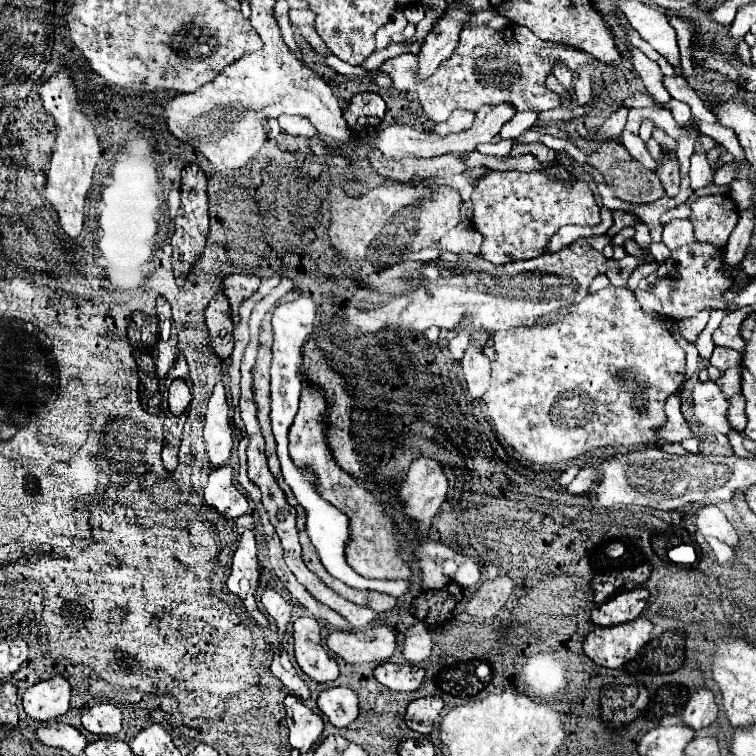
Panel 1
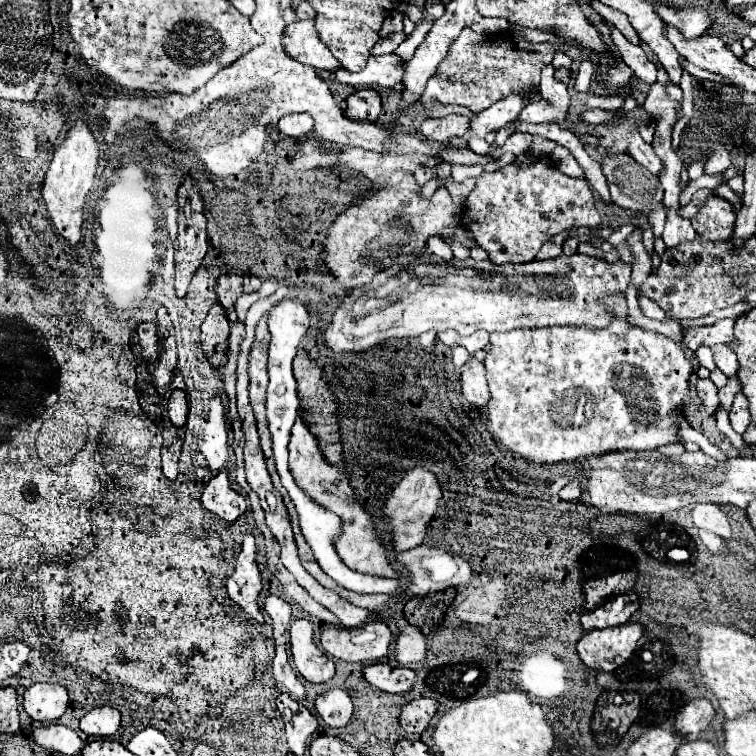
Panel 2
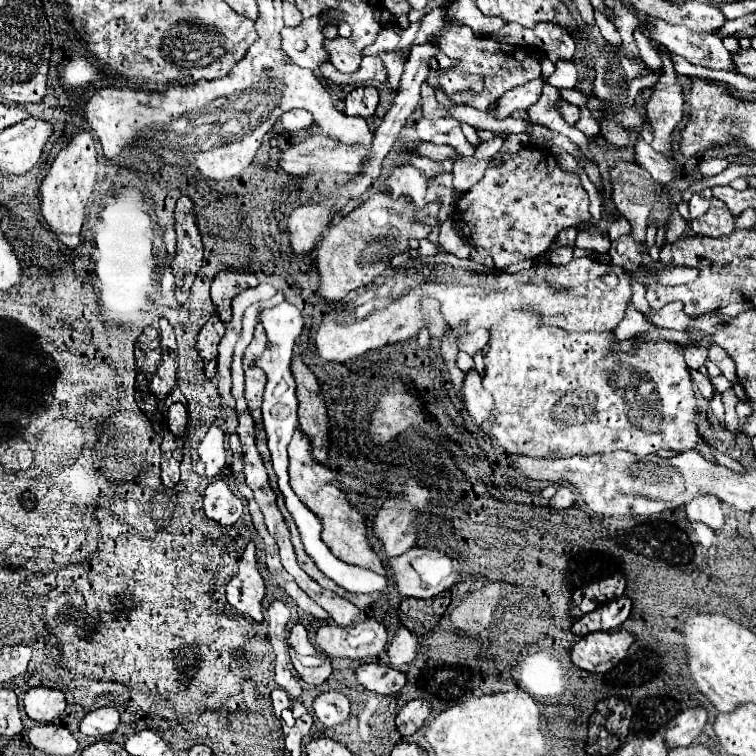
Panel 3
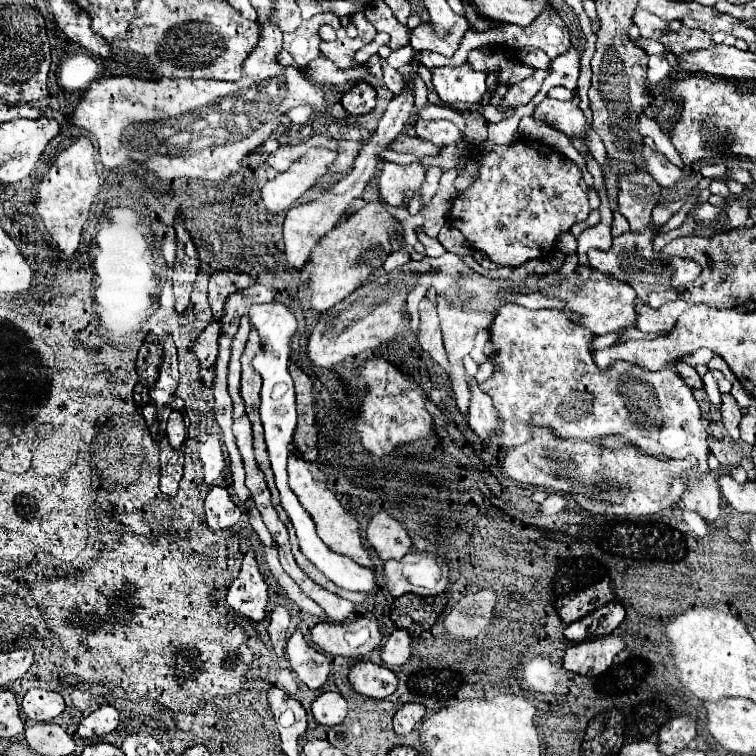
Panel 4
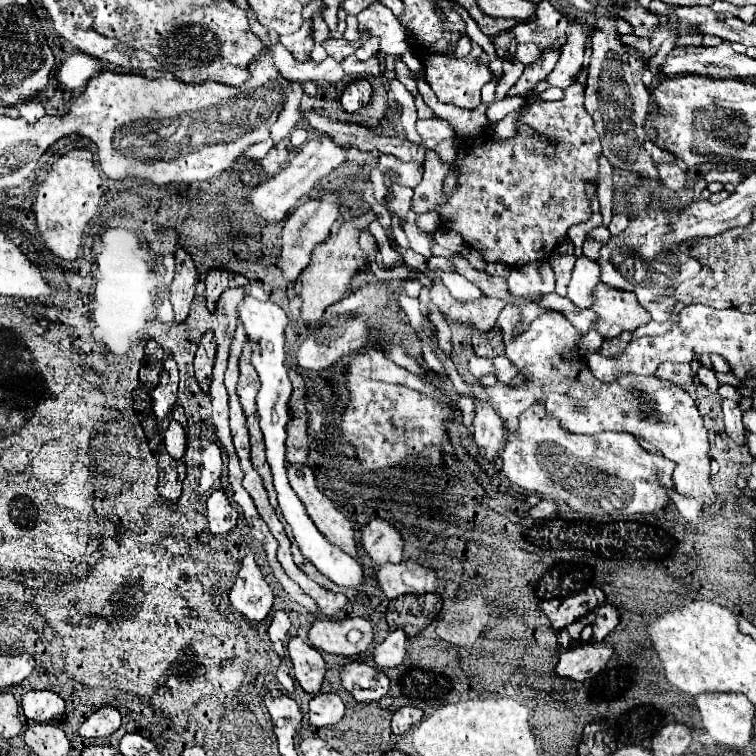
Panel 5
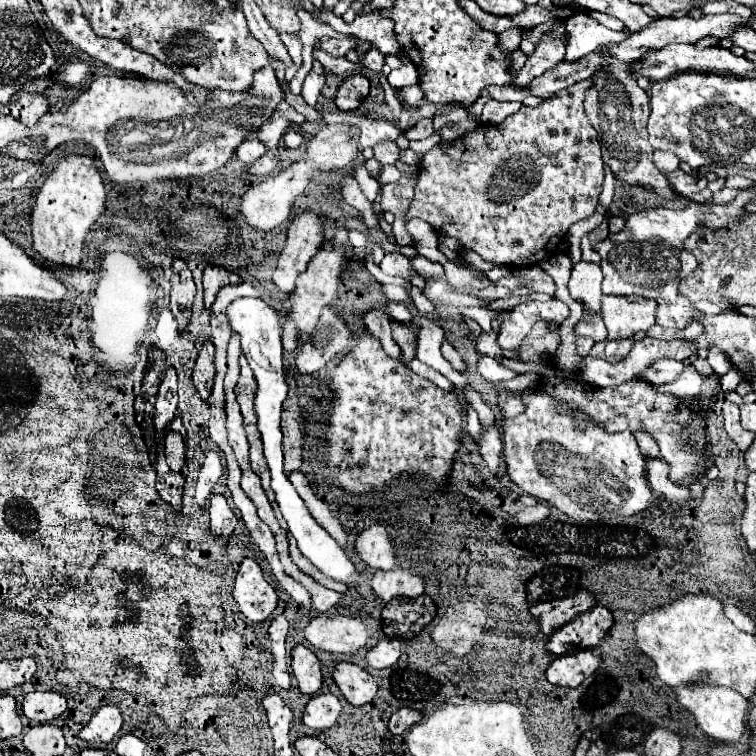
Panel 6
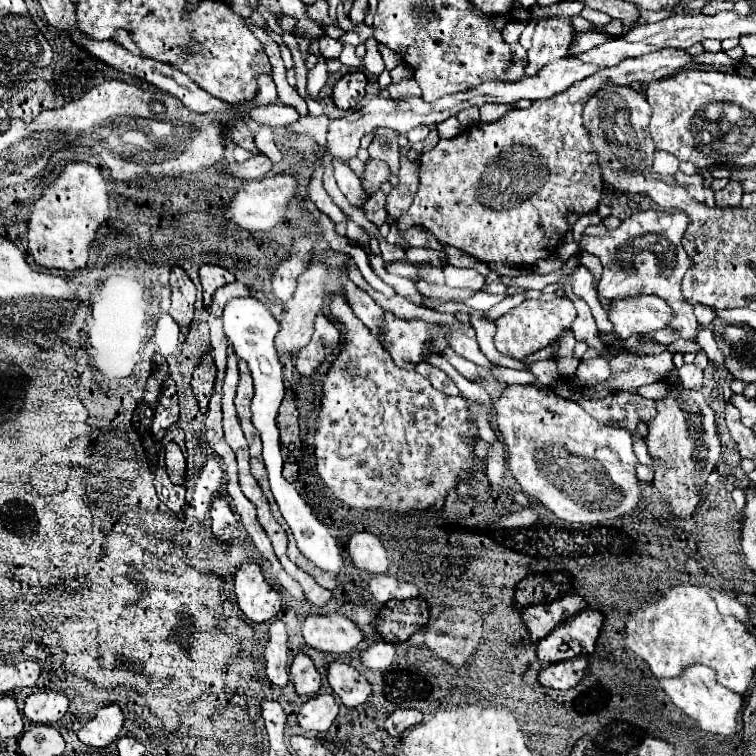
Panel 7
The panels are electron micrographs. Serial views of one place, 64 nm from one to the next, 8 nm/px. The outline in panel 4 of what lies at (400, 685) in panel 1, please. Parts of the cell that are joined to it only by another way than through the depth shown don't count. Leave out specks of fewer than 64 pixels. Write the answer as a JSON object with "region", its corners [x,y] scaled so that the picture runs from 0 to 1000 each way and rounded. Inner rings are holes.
{"region":[[[471,876],[460,889],[463,907],[487,923],[511,923],[524,913],[524,894],[519,886],[492,878],[492,876]]]}

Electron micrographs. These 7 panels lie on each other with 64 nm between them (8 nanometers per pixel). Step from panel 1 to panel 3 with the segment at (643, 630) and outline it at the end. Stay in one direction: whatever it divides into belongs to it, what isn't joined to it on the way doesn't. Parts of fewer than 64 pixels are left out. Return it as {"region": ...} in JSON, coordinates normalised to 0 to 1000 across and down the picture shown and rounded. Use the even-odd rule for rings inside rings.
{"region":[[[828,833],[783,836],[783,841],[762,847],[762,852],[754,857],[754,873],[767,886],[799,892],[828,870],[828,862],[836,849],[839,839]]]}

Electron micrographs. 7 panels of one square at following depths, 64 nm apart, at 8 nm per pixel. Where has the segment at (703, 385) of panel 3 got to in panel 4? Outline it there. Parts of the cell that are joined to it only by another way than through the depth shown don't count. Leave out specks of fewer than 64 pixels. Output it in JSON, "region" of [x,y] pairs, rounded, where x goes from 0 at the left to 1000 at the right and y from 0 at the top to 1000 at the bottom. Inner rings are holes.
{"region":[[[897,479],[897,481],[892,484],[892,489],[894,489],[894,495],[897,495],[913,513],[929,513],[929,500],[926,500],[923,492],[921,492],[915,484],[910,484],[907,479]]]}

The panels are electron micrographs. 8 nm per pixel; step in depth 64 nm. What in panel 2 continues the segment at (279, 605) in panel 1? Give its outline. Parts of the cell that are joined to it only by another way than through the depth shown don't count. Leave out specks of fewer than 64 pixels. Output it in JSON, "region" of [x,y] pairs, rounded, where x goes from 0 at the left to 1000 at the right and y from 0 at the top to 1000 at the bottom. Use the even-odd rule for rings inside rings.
{"region":[[[354,788],[354,791],[349,794],[349,807],[352,807],[352,812],[354,812],[357,820],[360,820],[362,849],[368,849],[370,854],[376,854],[376,852],[381,849],[381,836],[378,836],[378,831],[381,831],[381,823],[384,823],[384,817],[386,817],[384,802],[381,802],[376,794],[370,794],[368,788]]]}

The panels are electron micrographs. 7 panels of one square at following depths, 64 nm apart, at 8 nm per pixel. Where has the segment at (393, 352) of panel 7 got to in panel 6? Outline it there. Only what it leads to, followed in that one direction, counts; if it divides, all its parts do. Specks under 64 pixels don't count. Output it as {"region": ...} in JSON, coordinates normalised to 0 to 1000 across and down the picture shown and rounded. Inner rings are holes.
{"region":[[[519,426],[519,447],[529,458],[529,479],[540,481],[550,474],[553,429],[550,426]]]}

